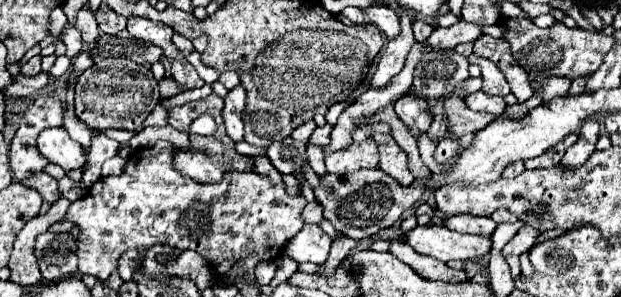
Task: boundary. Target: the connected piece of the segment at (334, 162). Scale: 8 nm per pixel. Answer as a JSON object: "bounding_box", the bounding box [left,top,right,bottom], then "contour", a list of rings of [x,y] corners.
{"bounding_box":[325,122,391,174],"contour":[[[375,122],[375,124],[359,126],[353,132],[353,146],[349,146],[343,152],[329,154],[325,158],[327,172],[343,174],[343,172],[353,172],[363,168],[376,168],[379,162],[379,153],[373,140],[373,134],[379,134],[379,132],[389,134],[391,132],[389,124]]]}

